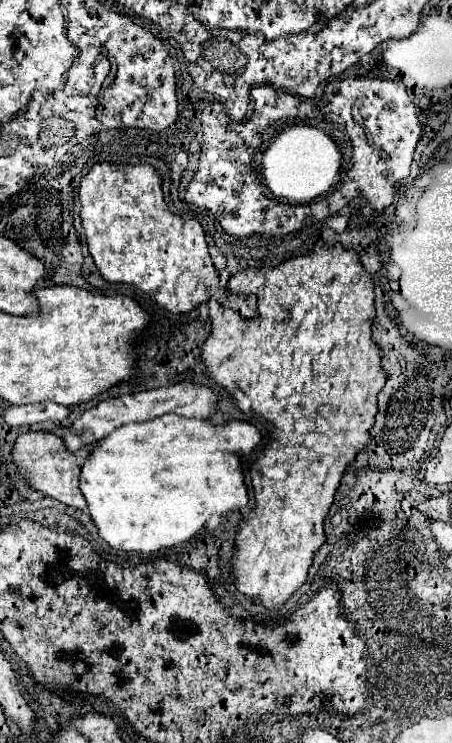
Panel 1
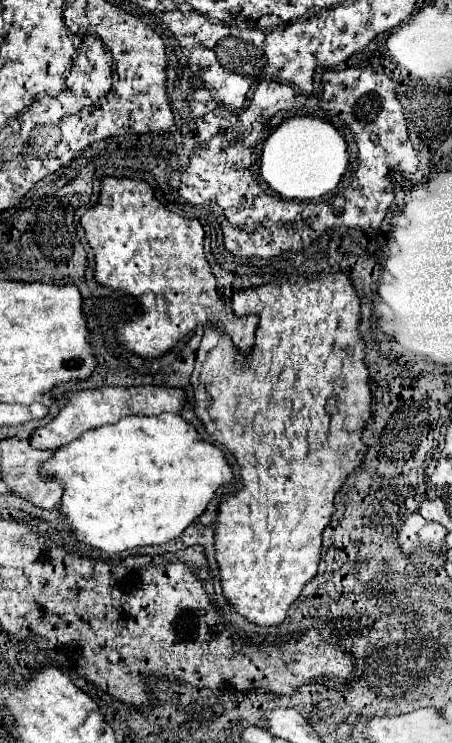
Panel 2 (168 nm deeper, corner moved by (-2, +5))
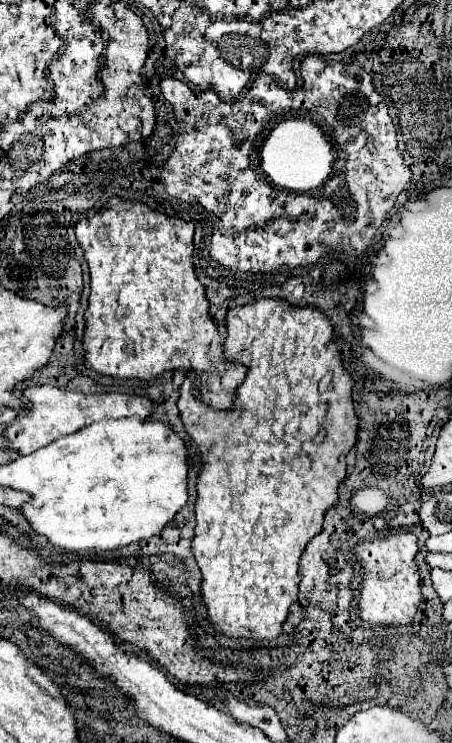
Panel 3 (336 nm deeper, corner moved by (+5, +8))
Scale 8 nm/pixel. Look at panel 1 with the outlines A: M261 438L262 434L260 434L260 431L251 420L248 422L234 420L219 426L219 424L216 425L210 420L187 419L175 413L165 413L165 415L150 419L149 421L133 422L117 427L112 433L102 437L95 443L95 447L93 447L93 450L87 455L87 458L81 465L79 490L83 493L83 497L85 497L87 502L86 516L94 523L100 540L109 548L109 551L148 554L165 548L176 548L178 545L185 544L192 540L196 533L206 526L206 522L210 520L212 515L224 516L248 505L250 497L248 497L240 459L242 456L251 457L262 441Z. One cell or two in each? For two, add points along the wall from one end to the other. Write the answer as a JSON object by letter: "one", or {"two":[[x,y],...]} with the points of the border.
{"A":"one"}

